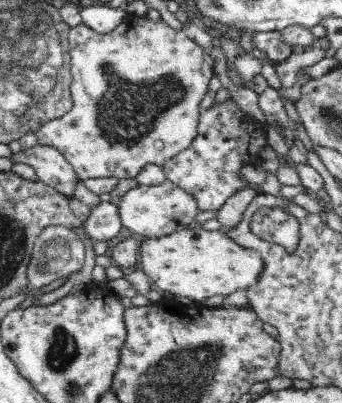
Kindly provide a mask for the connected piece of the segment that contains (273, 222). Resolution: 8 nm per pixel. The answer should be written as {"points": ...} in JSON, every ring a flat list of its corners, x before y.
{"points":[[259,209,252,215,251,230,257,237,285,246,295,251,298,242,297,220,284,209]]}

